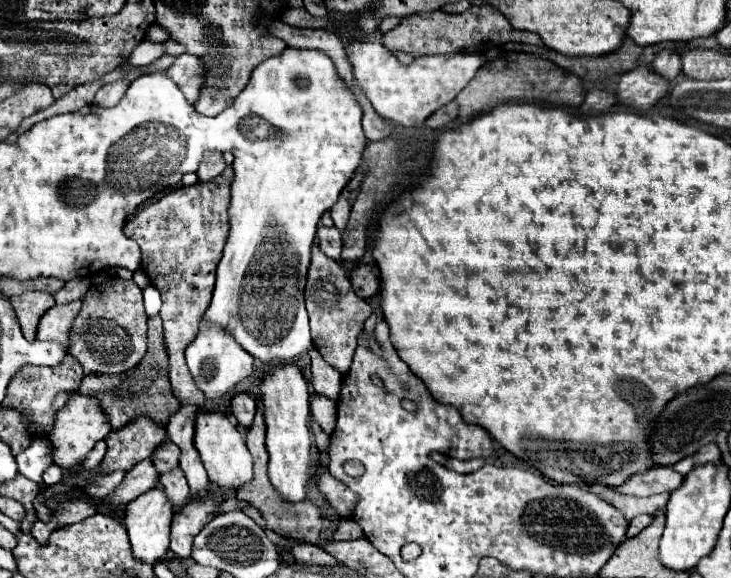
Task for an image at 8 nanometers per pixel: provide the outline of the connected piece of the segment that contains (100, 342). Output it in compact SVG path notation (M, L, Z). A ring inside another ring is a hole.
M119 279L103 285L103 287L93 287L87 291L83 297L83 309L75 317L73 327L71 327L71 345L69 353L83 365L83 371L87 375L91 373L123 373L131 367L135 367L147 349L147 313L143 307L143 295L141 289L133 281Z

